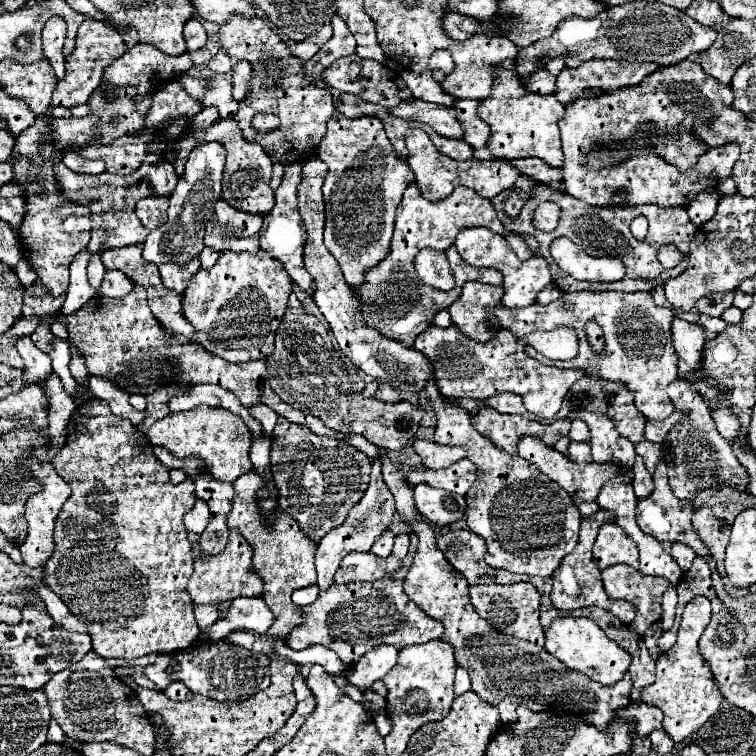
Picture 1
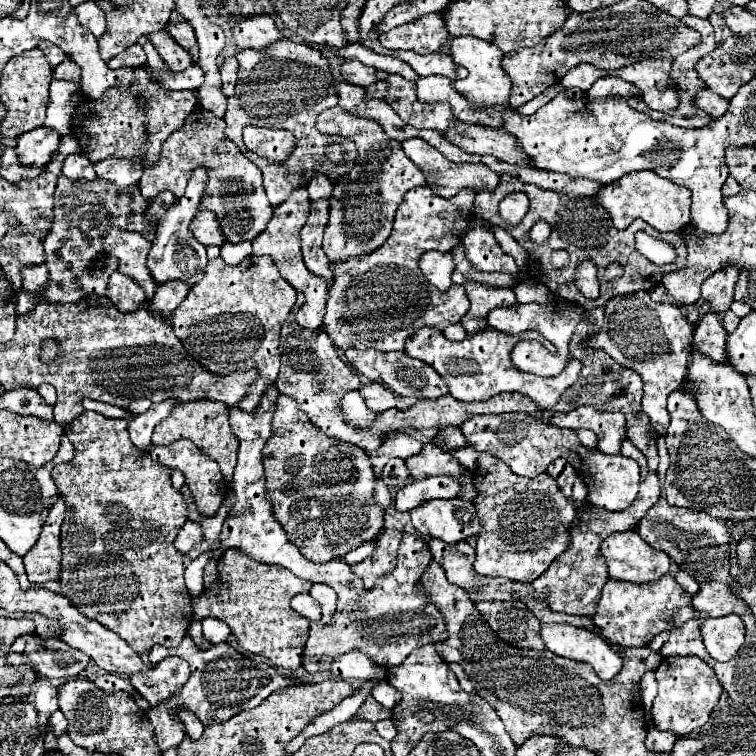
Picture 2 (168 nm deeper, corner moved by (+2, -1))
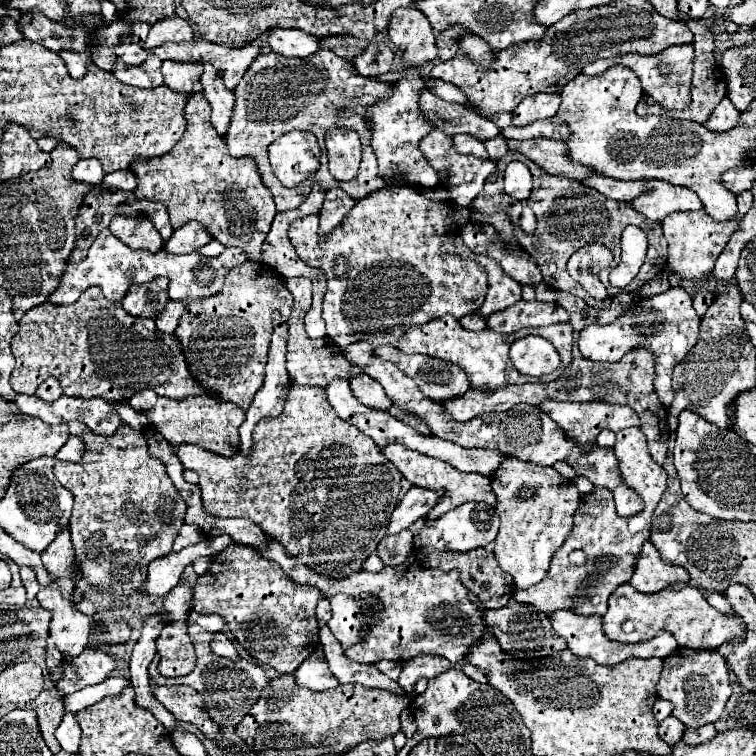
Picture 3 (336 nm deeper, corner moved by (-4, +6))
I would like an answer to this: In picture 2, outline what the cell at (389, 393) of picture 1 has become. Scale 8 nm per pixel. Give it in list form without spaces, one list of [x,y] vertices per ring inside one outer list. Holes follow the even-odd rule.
[[[365,383],[365,385],[359,387],[359,391],[361,391],[367,407],[375,413],[391,409],[391,407],[397,405],[395,395],[387,387],[383,387],[381,383]]]

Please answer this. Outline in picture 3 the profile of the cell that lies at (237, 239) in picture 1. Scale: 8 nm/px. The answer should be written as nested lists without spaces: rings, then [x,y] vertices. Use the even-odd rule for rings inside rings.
[[[189,222],[171,234],[171,238],[165,242],[163,250],[169,254],[191,254],[197,248],[205,246],[209,240],[211,240],[211,236],[197,222]]]

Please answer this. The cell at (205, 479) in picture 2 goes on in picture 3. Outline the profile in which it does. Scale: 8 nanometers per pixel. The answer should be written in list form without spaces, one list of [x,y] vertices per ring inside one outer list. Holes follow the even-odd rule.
[[[293,386],[293,390],[287,394],[287,402],[285,402],[285,410],[279,418],[265,418],[259,420],[259,424],[253,430],[253,450],[249,456],[243,454],[235,454],[233,458],[219,458],[217,454],[211,454],[209,450],[199,450],[199,446],[179,446],[177,456],[183,464],[183,468],[195,470],[199,474],[199,488],[203,494],[203,508],[215,516],[221,518],[249,518],[253,520],[257,526],[261,526],[261,530],[269,536],[273,536],[275,540],[279,540],[287,552],[291,556],[295,556],[301,564],[305,564],[307,568],[311,568],[315,574],[323,574],[323,576],[331,576],[335,580],[347,578],[355,572],[363,570],[363,562],[369,558],[371,552],[375,552],[377,544],[381,542],[381,538],[387,534],[387,522],[391,518],[391,512],[397,506],[397,498],[399,498],[399,490],[401,490],[401,474],[399,470],[395,470],[395,466],[391,462],[387,462],[387,458],[383,458],[383,452],[375,446],[375,442],[365,436],[361,430],[357,430],[355,426],[341,422],[339,416],[335,414],[335,410],[331,410],[331,404],[327,402],[323,388],[315,388],[315,386]]]

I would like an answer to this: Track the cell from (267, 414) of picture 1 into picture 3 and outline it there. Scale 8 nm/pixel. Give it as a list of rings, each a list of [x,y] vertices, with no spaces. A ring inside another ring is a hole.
[[[245,262],[237,266],[235,270],[231,270],[231,274],[227,274],[227,284],[223,286],[223,294],[217,294],[217,298],[205,298],[203,302],[191,302],[191,306],[187,306],[175,330],[191,378],[199,382],[207,392],[213,392],[217,398],[233,402],[239,408],[247,410],[253,394],[263,384],[267,350],[273,330],[271,326],[273,310],[279,310],[287,318],[291,312],[291,294],[283,286],[283,278],[263,262]]]

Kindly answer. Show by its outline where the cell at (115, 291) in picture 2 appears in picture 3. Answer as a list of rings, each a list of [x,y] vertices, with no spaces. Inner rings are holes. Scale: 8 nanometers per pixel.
[[[155,278],[153,282],[141,284],[141,286],[133,286],[127,294],[127,298],[123,298],[121,306],[131,314],[131,316],[143,316],[143,318],[157,318],[163,308],[167,306],[167,288],[169,288],[169,280],[167,278]]]

